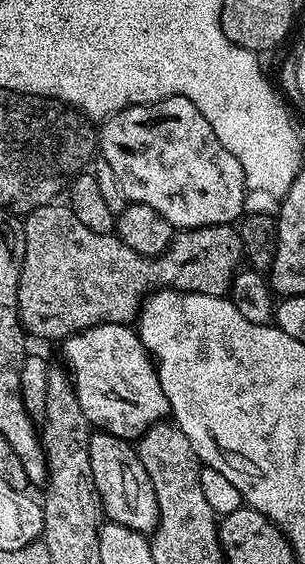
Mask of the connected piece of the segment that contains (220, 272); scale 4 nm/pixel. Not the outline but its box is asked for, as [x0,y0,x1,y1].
[17,201,243,340]

